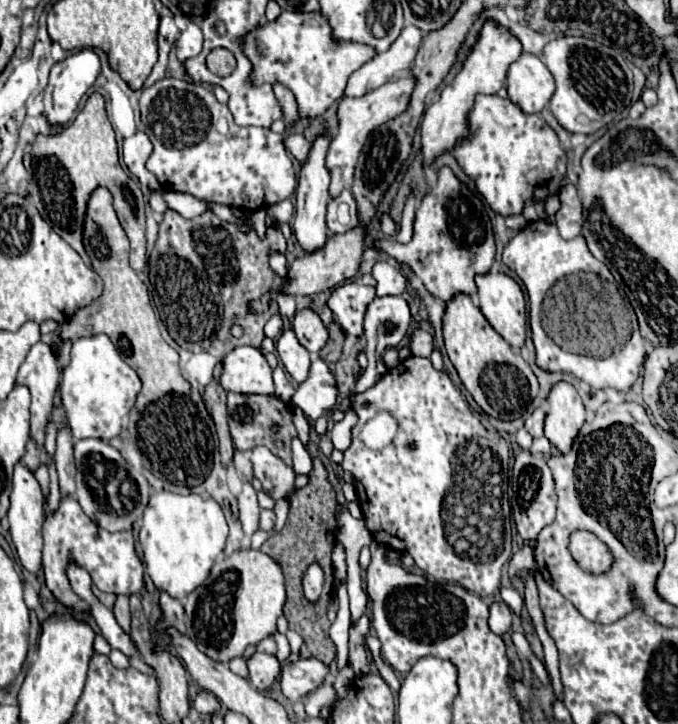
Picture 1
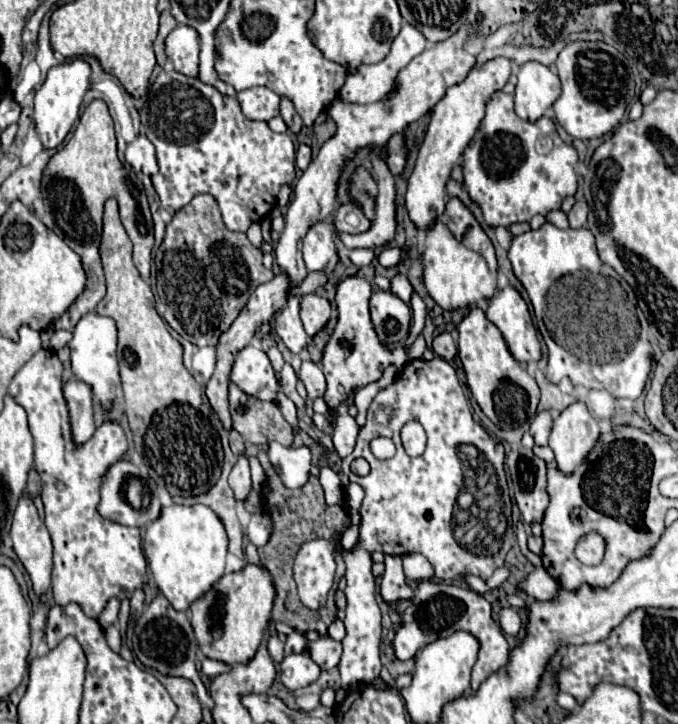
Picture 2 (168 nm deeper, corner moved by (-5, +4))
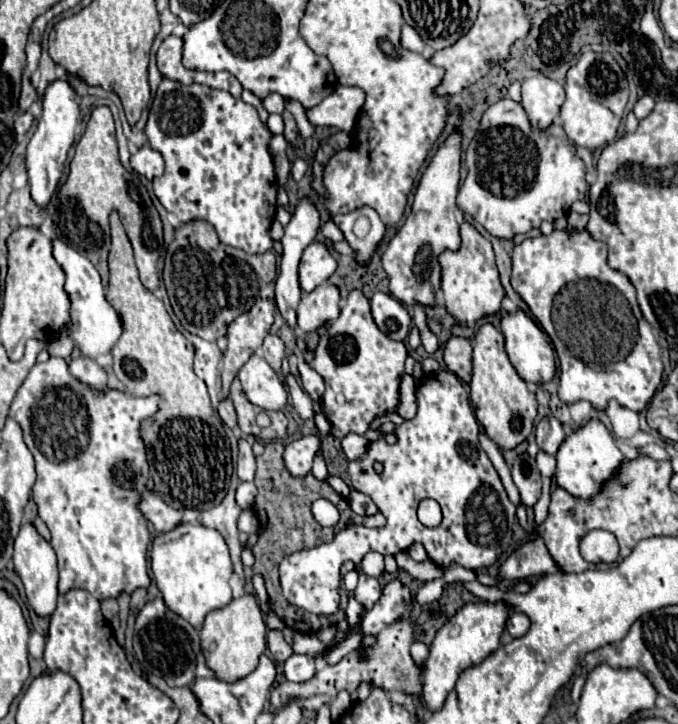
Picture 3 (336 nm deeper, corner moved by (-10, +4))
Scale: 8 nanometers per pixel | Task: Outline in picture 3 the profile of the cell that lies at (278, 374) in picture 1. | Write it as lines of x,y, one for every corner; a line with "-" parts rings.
292,374
286,376
286,384
288,384
288,392
290,392
290,396
292,396
292,404
294,404
296,412
300,414
300,418
304,418
304,420
312,418
314,416
312,398
302,390
302,386
298,384
298,380
296,380

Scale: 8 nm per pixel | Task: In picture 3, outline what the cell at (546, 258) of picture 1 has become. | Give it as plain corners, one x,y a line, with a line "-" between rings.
554,230
548,236
526,238
512,252
512,286
530,306
532,314
538,318
540,326
554,344
560,360
558,396
566,404
588,400
594,408
602,410
610,398
616,398
630,410
640,412
646,408
662,380
662,352
658,342
654,340
652,328
638,308
634,286
622,272
608,266
604,242
592,238
588,230

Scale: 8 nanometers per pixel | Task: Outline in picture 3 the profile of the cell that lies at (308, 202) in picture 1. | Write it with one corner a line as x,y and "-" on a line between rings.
314,240
302,254
300,260
300,286
304,292
312,292
316,286
324,284
338,268
336,258
324,242

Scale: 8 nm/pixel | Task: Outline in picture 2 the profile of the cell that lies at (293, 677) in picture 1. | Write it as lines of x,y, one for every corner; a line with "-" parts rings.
291,654
281,662
281,682
289,690
305,688
315,682
321,674
321,668
305,654

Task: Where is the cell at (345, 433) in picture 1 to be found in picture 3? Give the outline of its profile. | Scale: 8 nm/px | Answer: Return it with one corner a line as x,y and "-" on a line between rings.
374,292
370,298
372,304
372,316
378,328
392,340
404,340
410,332
412,318
406,310
406,306
396,300
392,294
386,292

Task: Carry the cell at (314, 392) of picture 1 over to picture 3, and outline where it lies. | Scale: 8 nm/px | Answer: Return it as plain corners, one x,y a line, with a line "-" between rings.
302,358
298,360
298,370
300,370
302,388
310,394
312,400
320,400
320,396
324,394
324,380
322,380
322,376
310,364
306,364

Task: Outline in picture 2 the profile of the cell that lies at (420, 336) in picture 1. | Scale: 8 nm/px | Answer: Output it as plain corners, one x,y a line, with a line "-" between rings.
449,332
439,334
439,336
433,340
433,352
435,352
437,356
441,356
443,360
447,360
447,362
455,362
457,344
455,344
453,336
451,336

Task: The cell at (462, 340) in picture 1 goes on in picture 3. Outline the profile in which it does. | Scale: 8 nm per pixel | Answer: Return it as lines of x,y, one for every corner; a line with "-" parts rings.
490,322
480,326
472,340
472,380
470,380
470,400
476,410
478,422
484,426
486,434
500,448
516,448
528,438
536,418
536,396
528,390
526,382
518,376
516,368
508,360
504,350
504,336

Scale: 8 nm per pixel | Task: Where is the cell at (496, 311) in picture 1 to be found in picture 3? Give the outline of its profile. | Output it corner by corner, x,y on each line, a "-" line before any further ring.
516,310
516,312
510,312
506,316
502,316
502,324
500,324
500,330
506,338
506,352
508,352
508,358
512,362
512,366
516,368
516,372
526,380
526,382
534,382
534,384
542,384
546,380
550,380
554,376
554,350
548,342
548,336
538,328
538,324
526,316
524,310

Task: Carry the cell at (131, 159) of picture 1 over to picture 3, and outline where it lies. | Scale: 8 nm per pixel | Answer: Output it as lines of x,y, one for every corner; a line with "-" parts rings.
148,144
142,146
136,154
132,154
130,164
138,174
146,176
148,180
152,180
164,172
164,158
160,156
160,152
152,150

